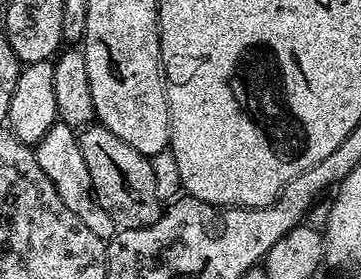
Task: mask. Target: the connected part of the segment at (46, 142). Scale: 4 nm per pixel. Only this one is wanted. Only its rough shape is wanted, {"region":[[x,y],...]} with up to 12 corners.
{"region":[[57,120],[33,148],[61,203],[105,243],[79,133]]}

